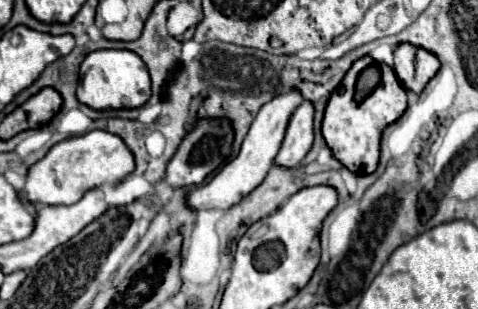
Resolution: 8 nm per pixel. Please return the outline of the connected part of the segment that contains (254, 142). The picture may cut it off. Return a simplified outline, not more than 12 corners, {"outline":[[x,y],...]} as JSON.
{"outline":[[298,89],[262,105],[238,157],[188,195],[200,209],[232,207],[264,181]]}

